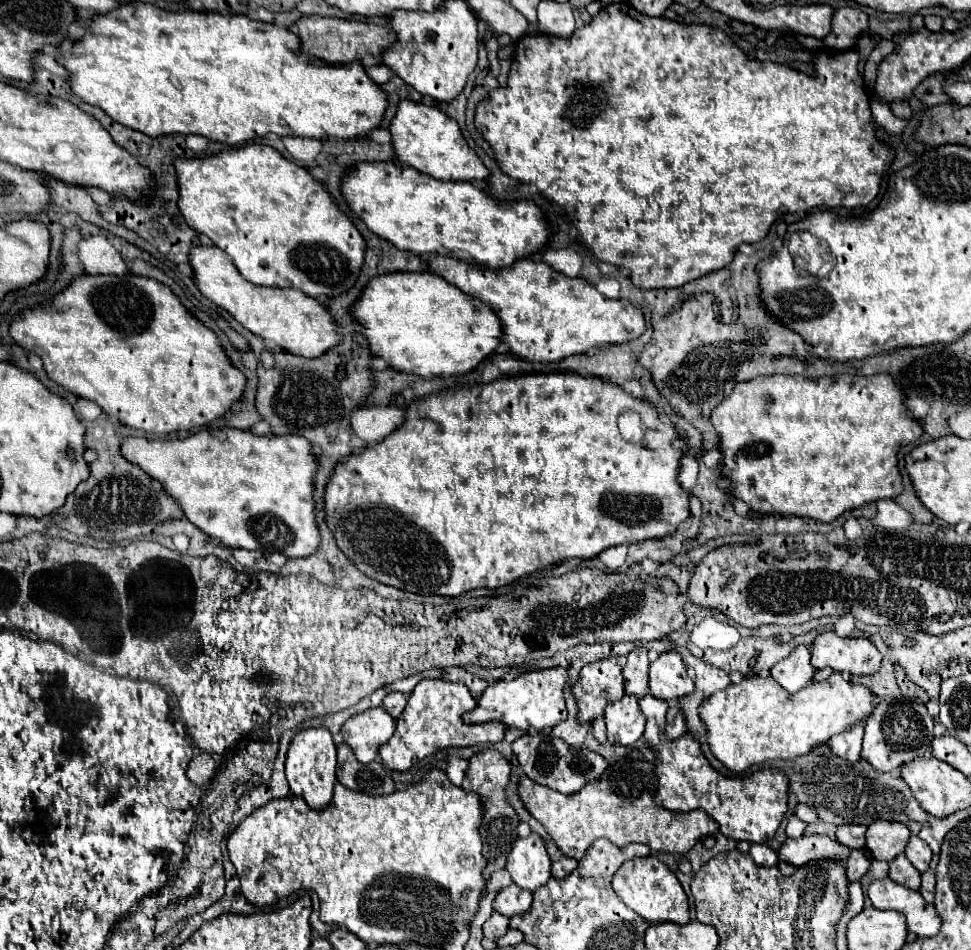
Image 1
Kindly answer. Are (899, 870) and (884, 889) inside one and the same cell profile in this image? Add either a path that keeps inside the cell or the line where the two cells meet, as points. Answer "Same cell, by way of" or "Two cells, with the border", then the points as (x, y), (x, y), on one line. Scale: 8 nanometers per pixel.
Two cells, with the border (887, 877), (890, 877), (890, 880), (893, 880), (894, 882), (896, 882), (896, 884), (905, 886), (906, 888), (912, 890), (919, 891)

